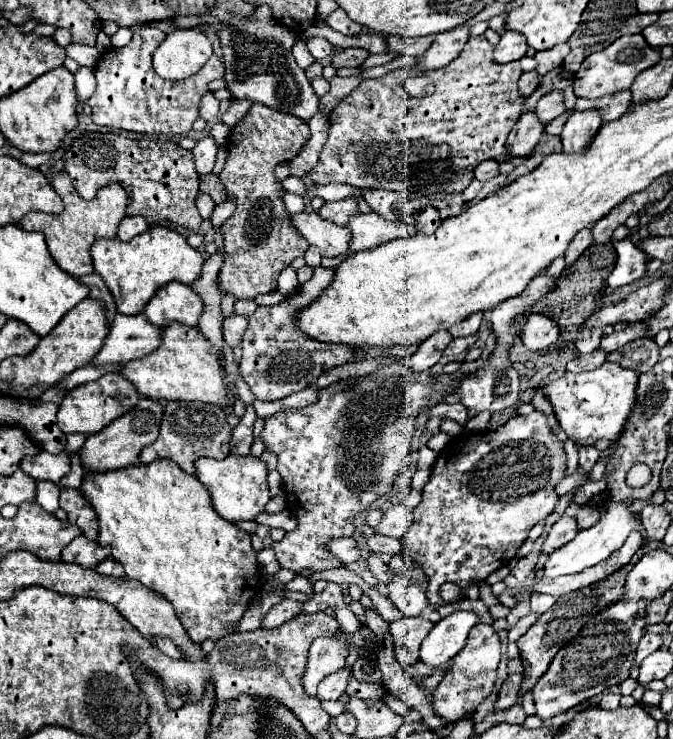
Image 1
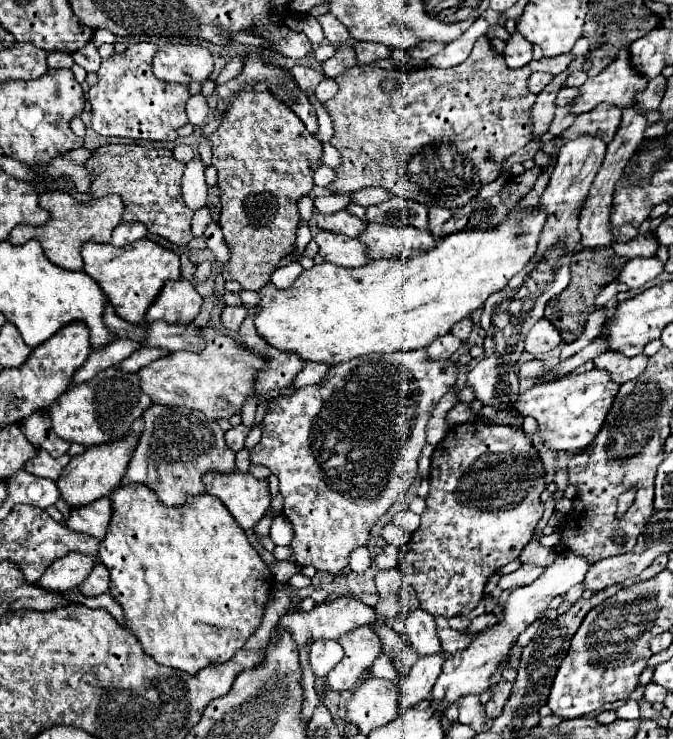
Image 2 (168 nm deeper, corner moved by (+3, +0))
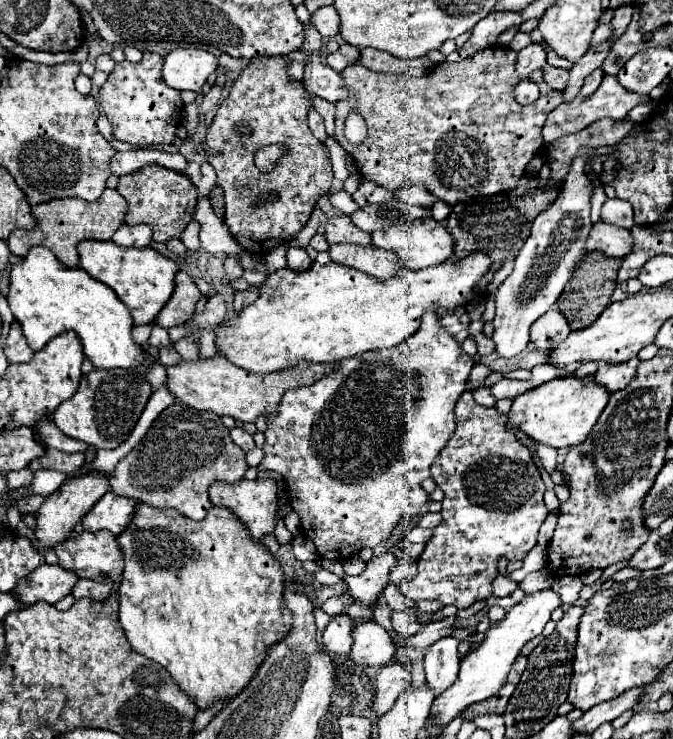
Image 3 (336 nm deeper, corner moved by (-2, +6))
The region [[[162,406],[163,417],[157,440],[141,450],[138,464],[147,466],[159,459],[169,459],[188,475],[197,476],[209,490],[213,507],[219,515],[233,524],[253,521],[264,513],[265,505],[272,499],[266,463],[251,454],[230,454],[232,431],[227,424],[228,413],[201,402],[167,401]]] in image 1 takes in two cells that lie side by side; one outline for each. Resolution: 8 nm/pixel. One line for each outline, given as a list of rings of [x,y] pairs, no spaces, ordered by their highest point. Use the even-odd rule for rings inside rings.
[[[167,401],[157,440],[147,445],[138,457],[138,464],[147,466],[159,459],[169,459],[188,475],[196,476],[197,458],[226,459],[230,454],[232,431],[227,424],[228,413],[220,407],[201,402]]]
[[[229,454],[226,459],[197,458],[196,476],[211,494],[213,507],[223,519],[235,524],[238,521],[253,521],[264,513],[265,505],[272,499],[267,482],[266,463],[253,455]]]

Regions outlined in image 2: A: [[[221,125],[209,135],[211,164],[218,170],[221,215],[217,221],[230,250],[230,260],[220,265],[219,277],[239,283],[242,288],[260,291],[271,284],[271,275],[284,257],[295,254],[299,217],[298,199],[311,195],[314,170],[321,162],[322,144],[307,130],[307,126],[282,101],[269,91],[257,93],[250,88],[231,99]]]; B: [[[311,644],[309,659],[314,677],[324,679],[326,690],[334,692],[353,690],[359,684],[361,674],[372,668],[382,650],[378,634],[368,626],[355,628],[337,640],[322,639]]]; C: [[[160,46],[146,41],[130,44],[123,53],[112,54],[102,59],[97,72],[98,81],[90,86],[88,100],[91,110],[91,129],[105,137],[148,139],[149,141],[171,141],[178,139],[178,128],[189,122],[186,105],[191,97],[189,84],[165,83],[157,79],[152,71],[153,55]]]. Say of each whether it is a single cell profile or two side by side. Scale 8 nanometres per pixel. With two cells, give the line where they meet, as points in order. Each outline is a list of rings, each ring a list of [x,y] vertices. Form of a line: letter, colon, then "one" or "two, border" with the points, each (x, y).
A: one
B: two, border (337, 640), (343, 648), (343, 656), (324, 678)
C: one

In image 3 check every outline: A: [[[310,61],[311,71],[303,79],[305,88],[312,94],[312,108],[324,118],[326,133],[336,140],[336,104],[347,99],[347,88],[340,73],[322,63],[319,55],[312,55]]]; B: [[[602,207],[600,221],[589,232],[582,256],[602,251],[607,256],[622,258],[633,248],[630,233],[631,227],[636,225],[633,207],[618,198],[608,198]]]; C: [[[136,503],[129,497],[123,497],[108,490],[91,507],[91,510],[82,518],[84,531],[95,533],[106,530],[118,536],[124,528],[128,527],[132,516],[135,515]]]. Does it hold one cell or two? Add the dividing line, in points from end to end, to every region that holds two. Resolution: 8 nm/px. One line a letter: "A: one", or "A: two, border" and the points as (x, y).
A: two, border (312, 96), (320, 96), (335, 104)
B: two, border (600, 220), (615, 225), (629, 230)
C: one

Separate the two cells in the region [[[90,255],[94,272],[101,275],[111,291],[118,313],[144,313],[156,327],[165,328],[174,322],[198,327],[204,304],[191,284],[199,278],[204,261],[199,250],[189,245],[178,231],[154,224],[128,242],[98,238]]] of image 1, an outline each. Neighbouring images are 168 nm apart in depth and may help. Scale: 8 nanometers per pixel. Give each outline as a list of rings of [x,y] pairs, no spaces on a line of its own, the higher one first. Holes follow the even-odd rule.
[[[154,224],[144,234],[128,242],[98,238],[90,250],[94,272],[101,275],[111,291],[117,312],[123,315],[144,313],[147,303],[160,287],[171,281],[190,285],[199,278],[204,264],[197,248],[193,248],[178,231]]]
[[[171,281],[160,287],[151,297],[144,315],[156,327],[165,328],[174,322],[198,327],[203,308],[203,300],[190,285]]]

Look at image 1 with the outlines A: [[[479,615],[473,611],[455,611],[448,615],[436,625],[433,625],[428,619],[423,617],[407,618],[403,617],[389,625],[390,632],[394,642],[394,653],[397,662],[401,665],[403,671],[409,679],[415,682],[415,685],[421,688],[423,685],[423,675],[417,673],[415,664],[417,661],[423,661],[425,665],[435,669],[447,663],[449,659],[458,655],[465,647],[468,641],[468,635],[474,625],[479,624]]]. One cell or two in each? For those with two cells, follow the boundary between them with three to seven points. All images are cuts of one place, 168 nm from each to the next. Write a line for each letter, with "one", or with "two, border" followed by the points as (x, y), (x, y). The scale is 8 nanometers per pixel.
A: two, border (434, 625), (420, 643), (420, 658)

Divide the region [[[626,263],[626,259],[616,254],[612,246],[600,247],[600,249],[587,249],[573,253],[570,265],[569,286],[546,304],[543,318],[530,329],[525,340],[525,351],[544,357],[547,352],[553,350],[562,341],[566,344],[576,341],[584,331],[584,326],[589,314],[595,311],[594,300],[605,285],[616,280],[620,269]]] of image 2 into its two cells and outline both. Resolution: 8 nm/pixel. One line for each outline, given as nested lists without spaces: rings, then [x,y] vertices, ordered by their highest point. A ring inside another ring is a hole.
[[[612,246],[600,247],[600,249],[587,249],[573,253],[570,265],[569,286],[546,304],[543,318],[548,319],[562,336],[562,340],[568,344],[576,341],[584,331],[584,326],[589,314],[595,311],[594,300],[605,285],[616,280],[620,269],[626,263],[626,259],[616,254]]]
[[[541,318],[538,319],[537,323],[534,323],[526,337],[525,351],[542,358],[562,341],[562,336],[560,336],[558,329],[548,319]]]

